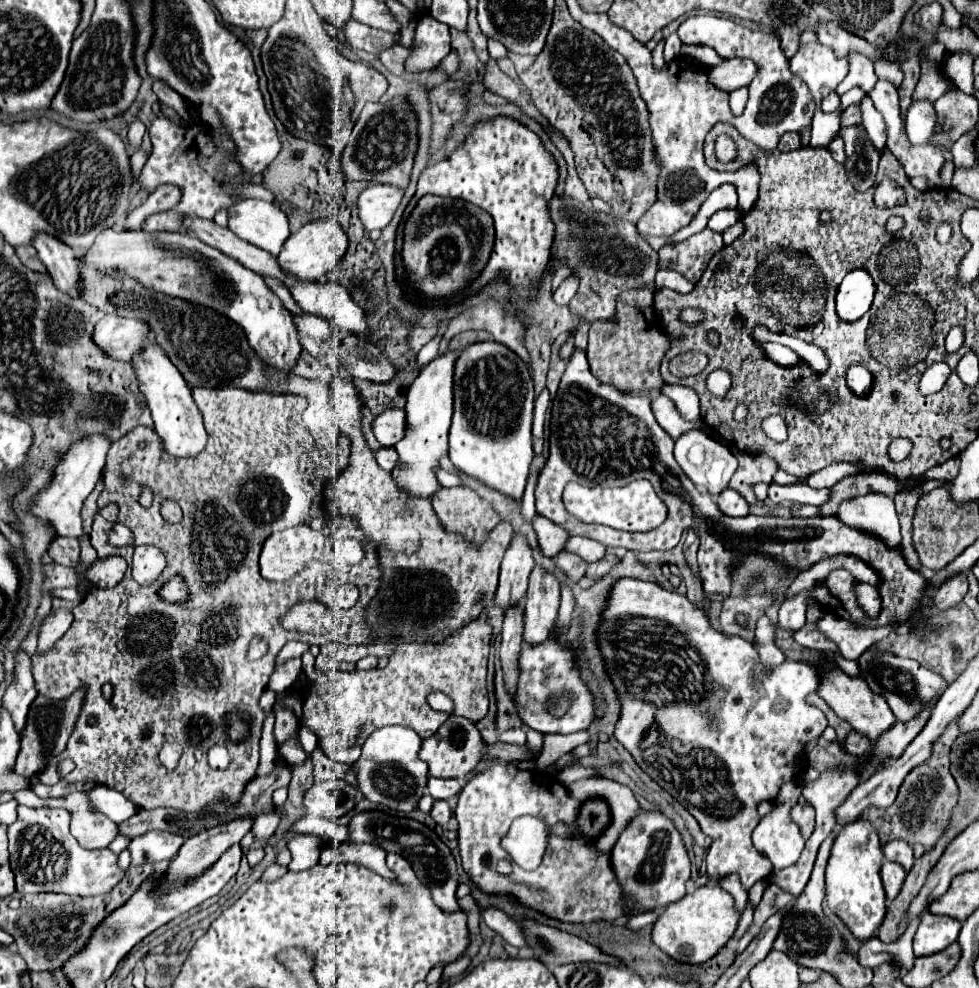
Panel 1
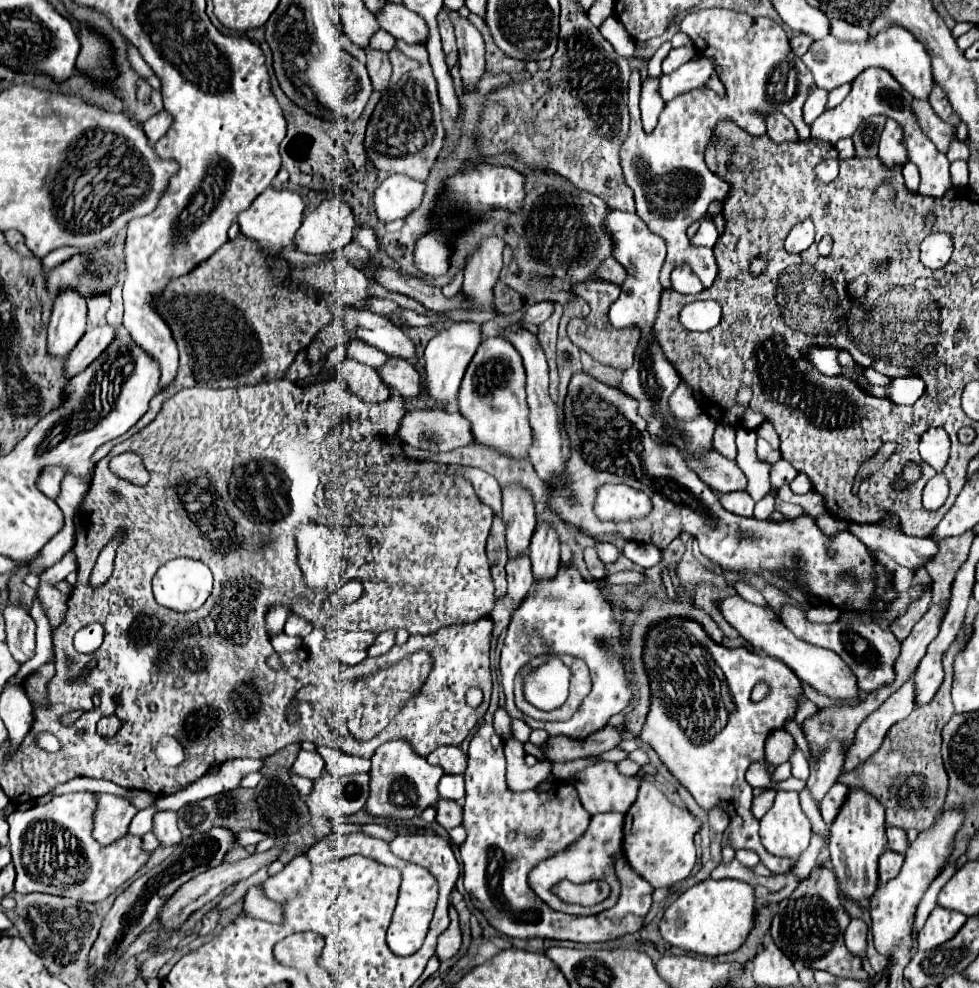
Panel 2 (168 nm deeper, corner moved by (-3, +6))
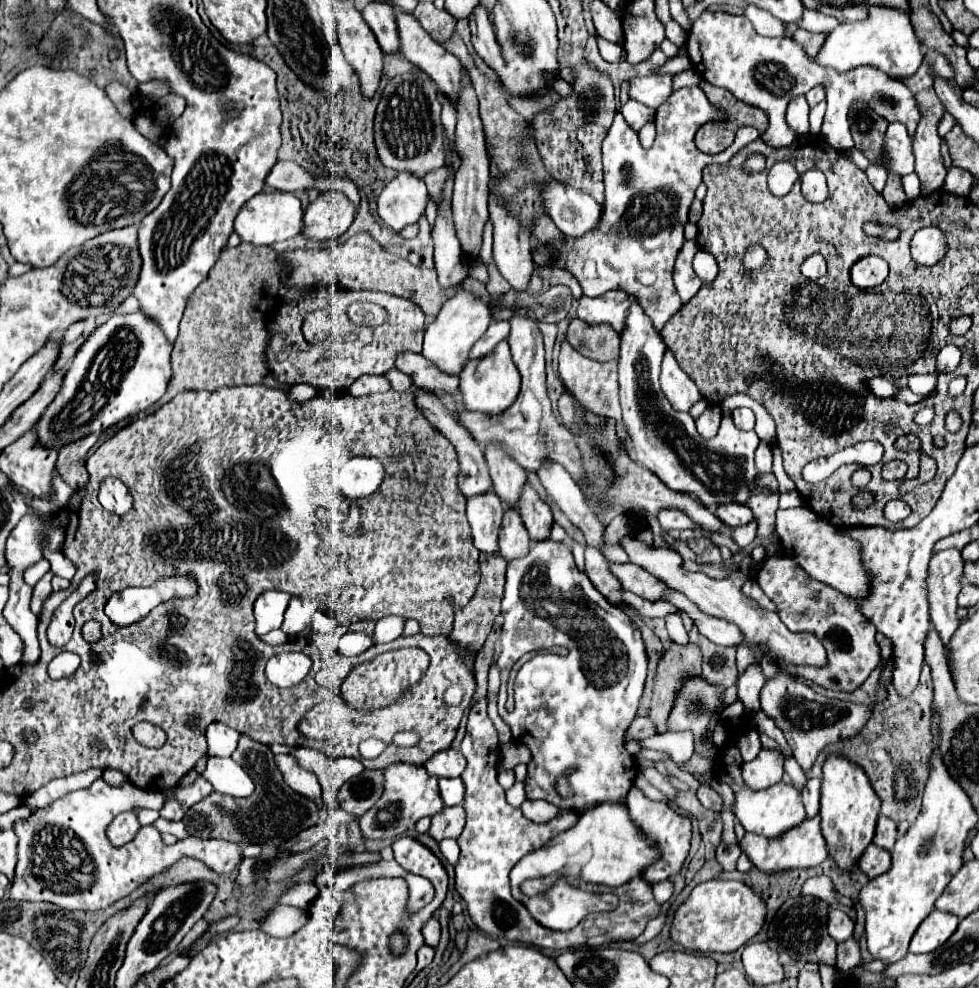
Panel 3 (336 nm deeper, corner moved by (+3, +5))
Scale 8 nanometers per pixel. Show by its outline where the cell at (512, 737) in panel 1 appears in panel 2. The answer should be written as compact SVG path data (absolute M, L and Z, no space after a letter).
M498 706L498 710L494 712L494 728L502 738L510 738L510 716L502 706Z

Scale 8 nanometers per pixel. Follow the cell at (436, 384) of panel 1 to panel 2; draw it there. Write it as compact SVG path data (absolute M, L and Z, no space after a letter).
M456 322L452 326L446 326L428 342L424 350L424 360L426 360L426 388L430 396L446 404L454 400L454 394L460 388L460 380L472 356L476 354L476 348L480 346L480 342L482 342L482 326L474 322Z

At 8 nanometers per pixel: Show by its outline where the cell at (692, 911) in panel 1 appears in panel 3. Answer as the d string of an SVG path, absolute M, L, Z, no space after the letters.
M712 879L696 885L688 899L676 909L670 939L690 951L732 953L760 931L764 917L766 905L748 885L732 879Z

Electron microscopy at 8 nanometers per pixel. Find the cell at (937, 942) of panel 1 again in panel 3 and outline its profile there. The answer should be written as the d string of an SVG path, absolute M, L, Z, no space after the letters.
M934 909L924 921L922 927L914 933L910 941L910 951L912 953L930 953L938 949L958 927L960 919L954 917L952 913L942 913Z

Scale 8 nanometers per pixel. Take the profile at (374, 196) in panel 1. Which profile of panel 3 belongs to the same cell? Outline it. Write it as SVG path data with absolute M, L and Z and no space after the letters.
M398 173L378 197L378 217L400 231L410 223L418 223L428 203L426 183L410 173Z

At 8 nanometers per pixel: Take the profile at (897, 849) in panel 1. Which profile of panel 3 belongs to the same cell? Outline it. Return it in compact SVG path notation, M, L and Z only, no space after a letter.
M884 815L878 817L878 825L876 825L876 835L874 835L874 843L882 849L892 849L896 843L896 823Z

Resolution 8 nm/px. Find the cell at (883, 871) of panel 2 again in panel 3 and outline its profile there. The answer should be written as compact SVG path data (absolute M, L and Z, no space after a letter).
M874 843L864 851L864 855L860 857L860 871L874 879L882 873L886 873L890 869L890 853L886 849L876 847Z

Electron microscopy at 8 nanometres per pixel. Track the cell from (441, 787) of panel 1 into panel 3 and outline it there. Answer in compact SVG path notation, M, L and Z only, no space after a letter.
M456 777L456 779L438 779L438 787L440 787L440 795L442 795L446 807L462 803L464 783L462 783L460 777Z

